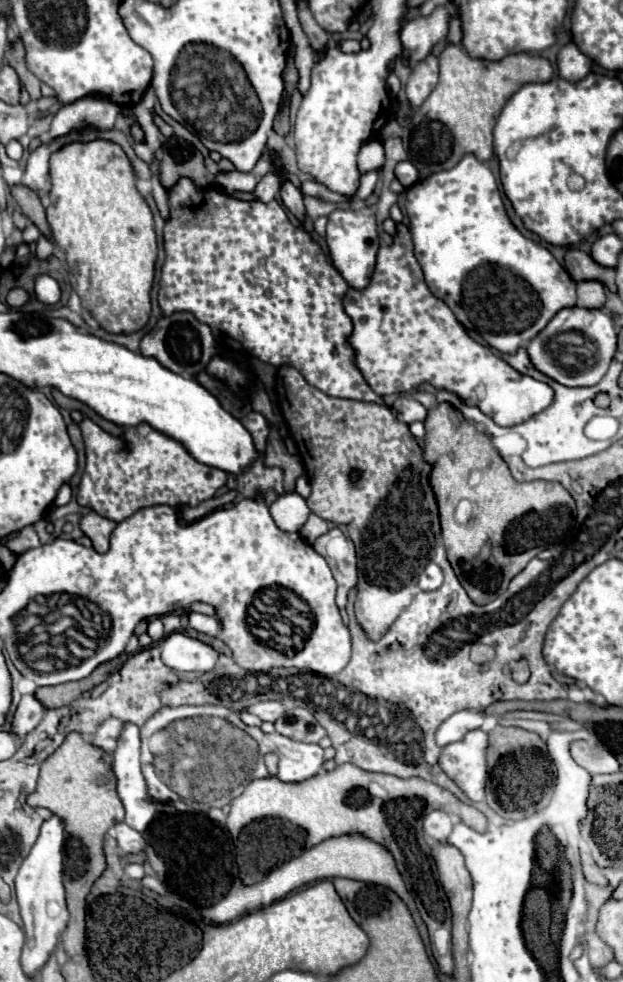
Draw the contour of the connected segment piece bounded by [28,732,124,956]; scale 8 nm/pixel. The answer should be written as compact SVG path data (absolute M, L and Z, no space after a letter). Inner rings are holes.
M70 732L64 744L42 762L40 766L40 780L36 792L28 796L30 806L44 806L52 814L60 816L66 826L68 838L78 838L84 844L84 850L76 850L76 856L66 856L66 872L64 872L64 886L66 886L66 904L70 912L70 920L62 934L62 946L70 956L84 954L86 948L86 896L106 870L106 856L104 856L104 836L116 824L124 820L122 800L118 800L116 780L112 772L112 756L102 752L102 748L90 744L78 732Z

